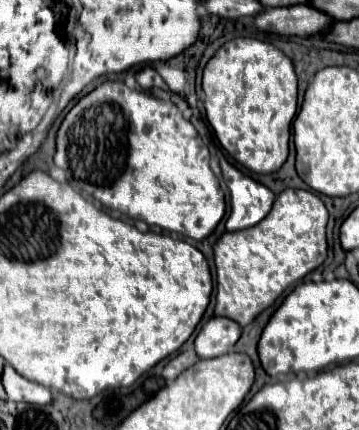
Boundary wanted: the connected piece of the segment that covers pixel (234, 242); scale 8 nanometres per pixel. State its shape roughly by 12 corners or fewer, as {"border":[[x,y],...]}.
{"border":[[288,188],[214,246],[214,314],[250,324],[326,260],[328,210]]}

